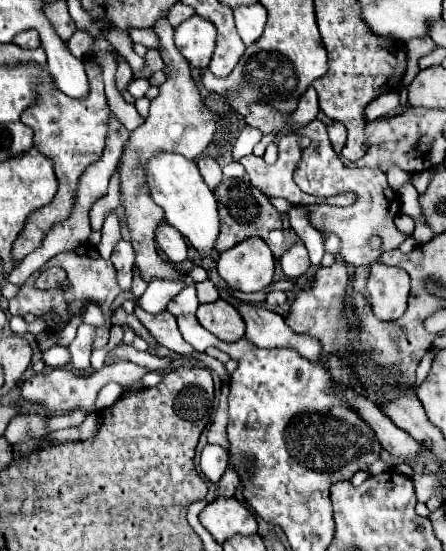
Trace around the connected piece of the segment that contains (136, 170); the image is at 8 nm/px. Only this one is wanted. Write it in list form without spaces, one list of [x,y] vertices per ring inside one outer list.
[[[163,18],[163,22],[159,22],[155,32],[159,34],[159,40],[161,40],[161,50],[159,50],[161,58],[167,66],[171,66],[173,72],[167,76],[167,82],[159,86],[159,96],[151,102],[151,114],[147,116],[145,124],[129,134],[129,140],[125,142],[125,148],[123,148],[121,168],[119,168],[121,206],[125,210],[125,222],[127,222],[131,244],[135,250],[135,268],[139,270],[145,282],[151,282],[155,278],[181,280],[187,274],[177,270],[177,266],[171,264],[169,260],[163,260],[155,248],[153,232],[155,232],[157,220],[163,218],[163,210],[153,202],[149,194],[145,174],[143,174],[143,162],[147,162],[147,158],[159,150],[177,152],[189,160],[195,160],[209,146],[217,130],[217,122],[219,122],[219,116],[213,114],[205,106],[203,96],[199,94],[197,84],[191,78],[189,62],[183,58],[183,54],[173,44],[173,28],[169,26],[169,22]]]

